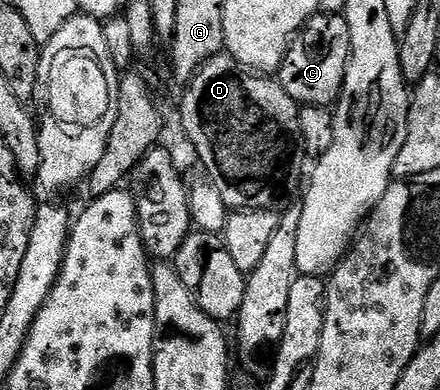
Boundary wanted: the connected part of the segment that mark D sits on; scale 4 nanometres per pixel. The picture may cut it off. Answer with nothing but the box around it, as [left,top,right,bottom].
[178,52,306,211]

